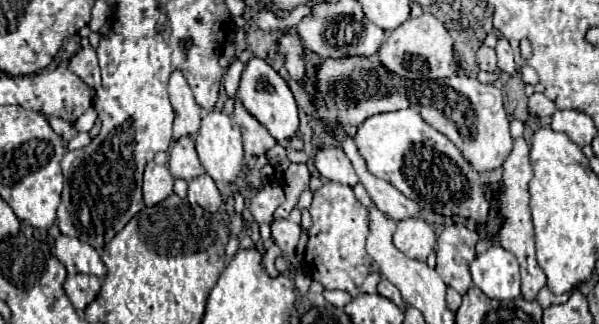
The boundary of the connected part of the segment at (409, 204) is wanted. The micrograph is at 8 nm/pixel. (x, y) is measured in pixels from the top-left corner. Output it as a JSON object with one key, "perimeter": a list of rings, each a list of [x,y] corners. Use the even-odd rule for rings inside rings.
{"perimeter":[[[346,136],[342,140],[342,150],[344,154],[350,158],[352,166],[354,166],[354,172],[358,174],[362,186],[366,188],[366,192],[370,194],[372,202],[388,216],[392,216],[396,222],[400,220],[406,220],[406,218],[412,218],[412,216],[418,216],[418,204],[412,202],[410,198],[406,198],[402,192],[398,192],[390,182],[386,180],[380,180],[376,178],[374,174],[368,172],[366,168],[366,162],[364,158],[360,156],[354,140],[350,136]]]}

